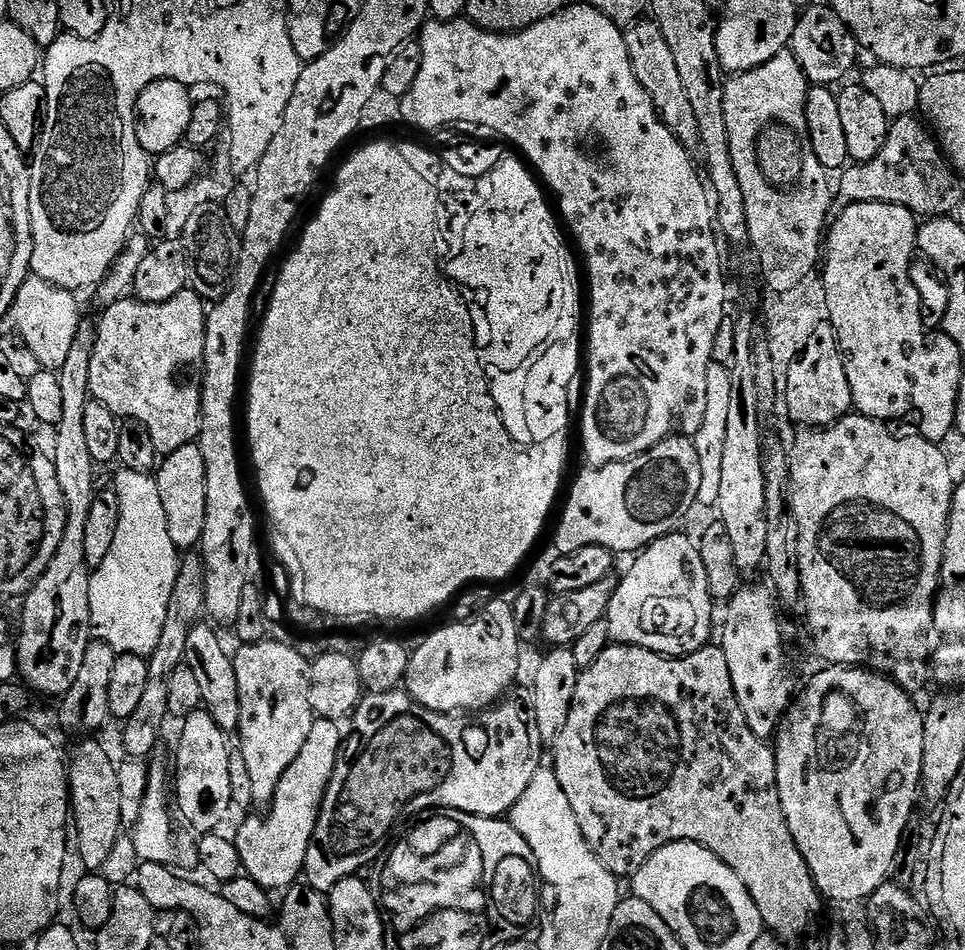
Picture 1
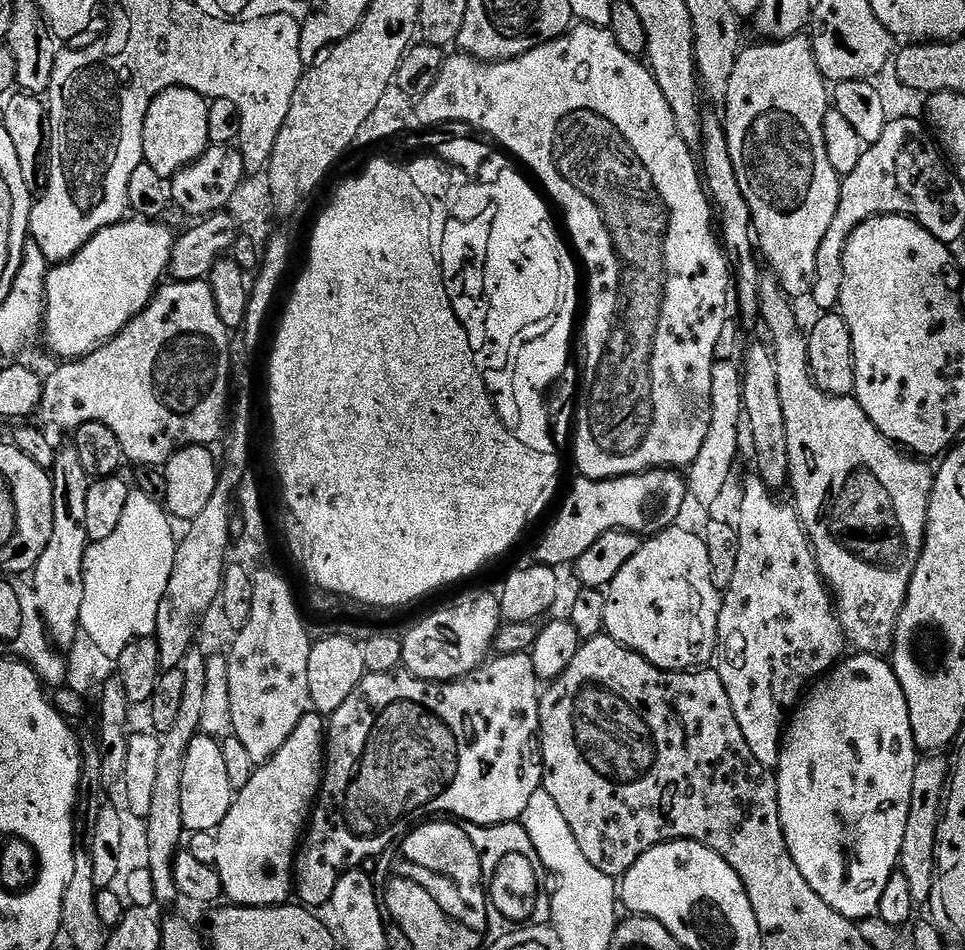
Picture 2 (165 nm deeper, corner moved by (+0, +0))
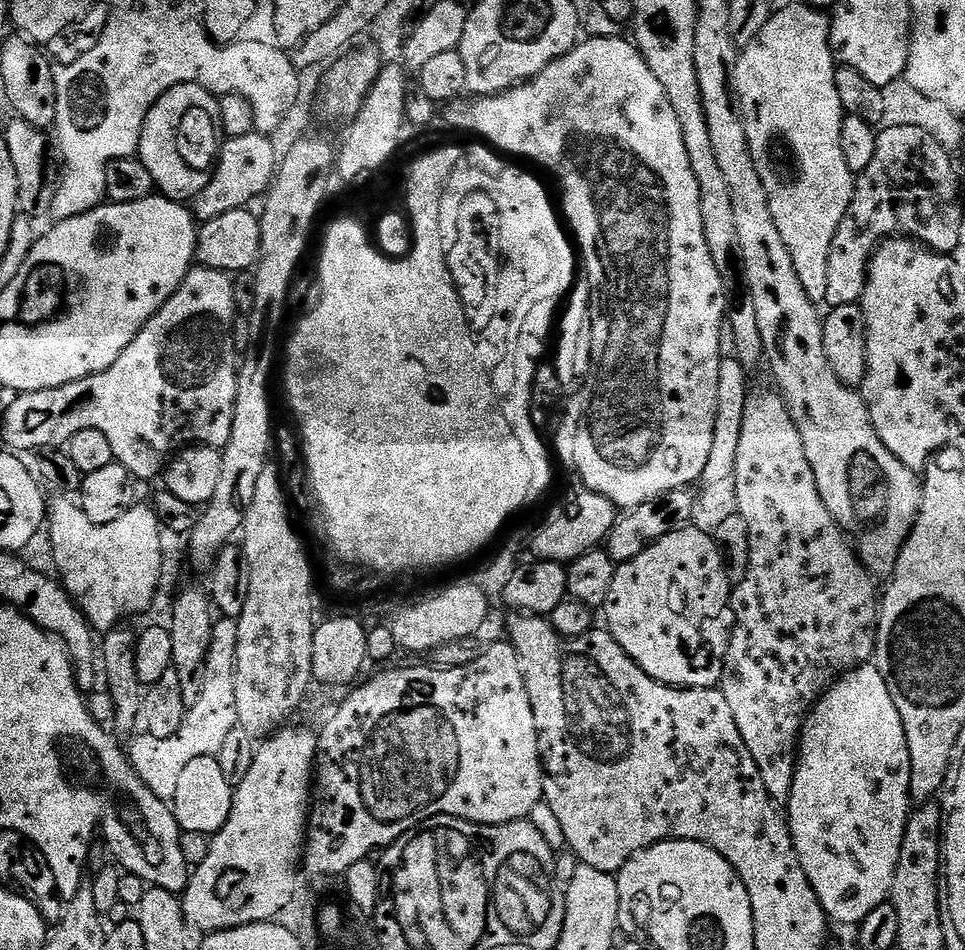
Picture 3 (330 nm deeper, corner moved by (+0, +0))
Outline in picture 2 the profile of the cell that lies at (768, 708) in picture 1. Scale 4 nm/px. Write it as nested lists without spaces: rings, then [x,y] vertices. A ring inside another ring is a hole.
[[[749,474],[744,480],[744,493],[740,496],[740,513],[734,517],[736,533],[738,534],[738,567],[734,570],[734,578],[730,586],[723,589],[720,602],[720,617],[718,618],[718,671],[722,678],[722,686],[726,686],[726,694],[730,694],[730,706],[734,706],[734,718],[738,718],[738,726],[742,726],[742,738],[746,738],[746,746],[750,746],[750,754],[762,762],[762,766],[773,770],[780,766],[780,742],[784,735],[786,721],[790,713],[797,707],[798,701],[805,695],[806,689],[817,678],[829,671],[845,655],[846,641],[844,631],[836,617],[836,609],[831,592],[825,584],[816,565],[816,554],[812,550],[812,543],[808,540],[804,528],[800,524],[800,515],[791,503],[783,504],[779,495],[774,494],[773,489],[767,488],[762,478],[755,474]]]

